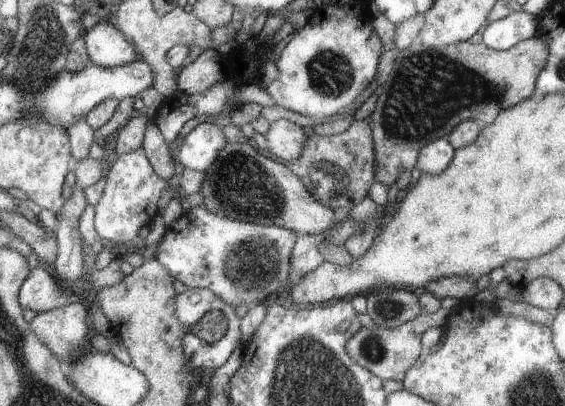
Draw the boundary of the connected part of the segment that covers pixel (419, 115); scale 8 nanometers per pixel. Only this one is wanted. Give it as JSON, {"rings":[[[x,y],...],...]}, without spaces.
{"rings":[[[540,35],[507,50],[493,50],[468,40],[441,48],[416,40],[399,50],[392,63],[392,73],[382,85],[371,114],[375,157],[378,159],[375,181],[389,189],[404,172],[410,173],[414,169],[420,148],[446,138],[461,121],[491,124],[503,109],[534,97],[535,85],[547,64],[548,54],[548,46]]]}

